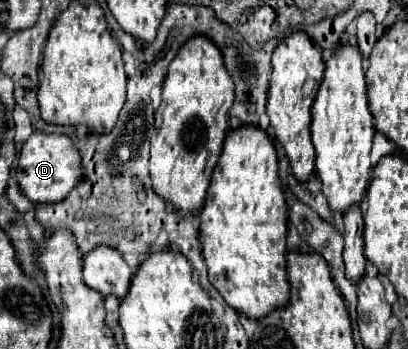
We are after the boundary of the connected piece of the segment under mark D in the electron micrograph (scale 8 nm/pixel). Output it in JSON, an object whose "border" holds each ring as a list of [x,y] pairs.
{"border":[[[33,132],[33,136],[23,144],[17,162],[17,184],[21,192],[37,204],[61,202],[81,178],[81,156],[79,150],[67,136]]]}

